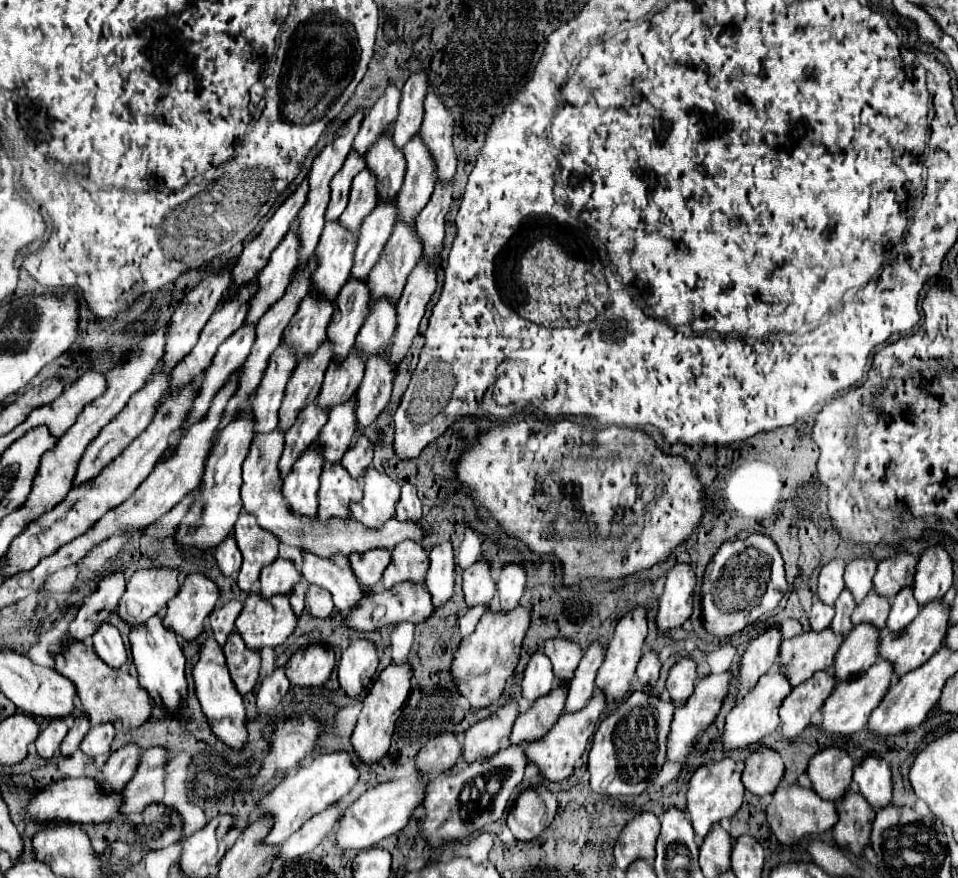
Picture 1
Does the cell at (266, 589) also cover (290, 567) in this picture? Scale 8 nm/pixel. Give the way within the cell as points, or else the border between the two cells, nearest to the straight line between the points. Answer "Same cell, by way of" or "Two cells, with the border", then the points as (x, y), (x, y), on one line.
Same cell, by way of (277, 576)

